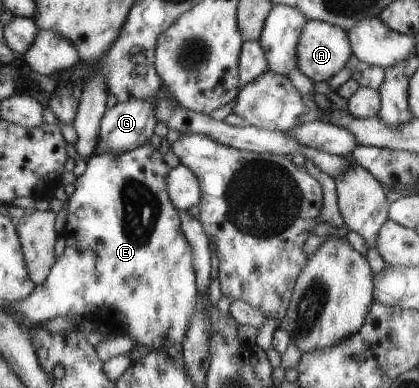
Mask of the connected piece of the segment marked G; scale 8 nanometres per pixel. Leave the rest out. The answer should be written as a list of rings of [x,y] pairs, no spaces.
[[[153,97],[119,101],[106,109],[100,120],[95,153],[123,153],[150,141],[156,126]]]

